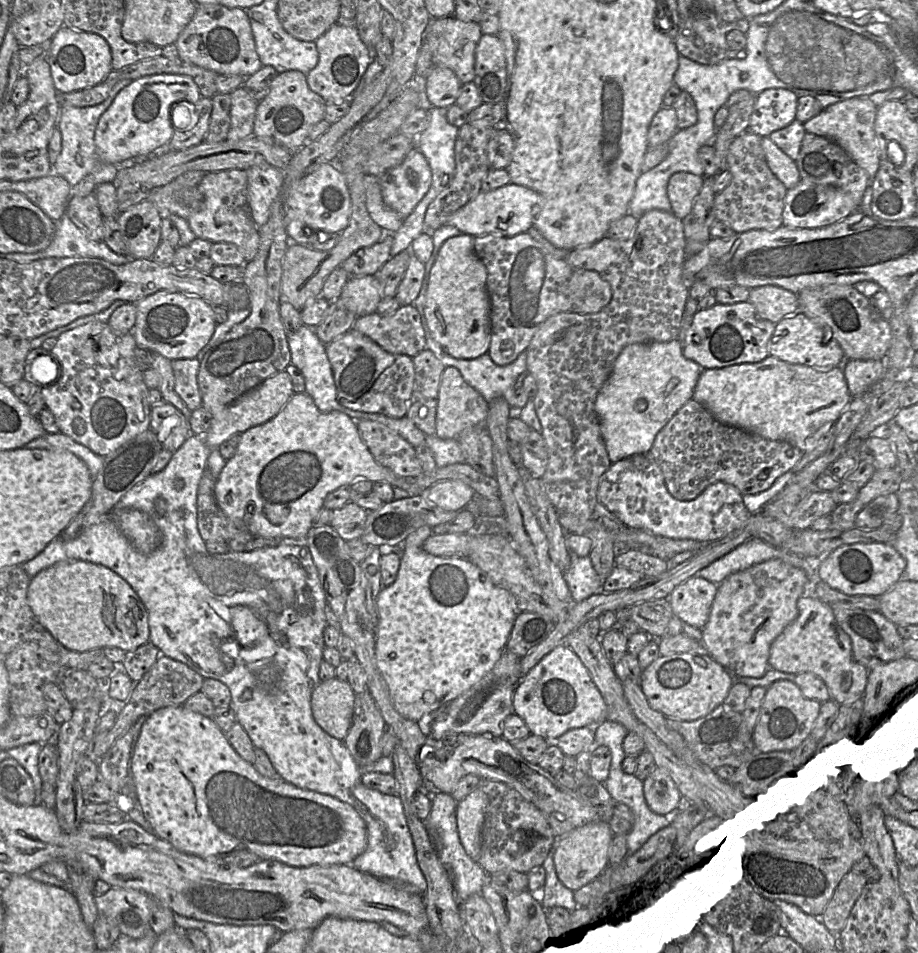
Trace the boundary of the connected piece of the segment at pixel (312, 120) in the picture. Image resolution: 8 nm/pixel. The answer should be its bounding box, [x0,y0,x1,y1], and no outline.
[253,70,326,154]

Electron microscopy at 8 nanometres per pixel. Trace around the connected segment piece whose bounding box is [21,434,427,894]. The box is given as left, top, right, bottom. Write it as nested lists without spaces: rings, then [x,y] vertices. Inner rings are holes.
[[[190,434],[161,472],[151,474],[134,486],[114,507],[114,510],[140,510],[152,517],[163,534],[161,546],[153,553],[141,554],[121,533],[114,520],[106,517],[74,540],[65,541],[62,536],[57,536],[41,553],[21,567],[32,579],[40,571],[59,562],[86,561],[105,566],[123,578],[139,596],[148,612],[149,642],[158,648],[160,655],[182,662],[204,679],[219,680],[229,688],[230,707],[236,716],[236,722],[246,731],[254,747],[266,753],[282,780],[303,790],[335,797],[351,805],[359,813],[366,824],[368,843],[366,850],[350,865],[382,880],[410,883],[418,889],[419,894],[424,894],[427,882],[417,861],[400,797],[382,794],[364,786],[361,781],[362,770],[344,741],[327,734],[313,719],[311,696],[320,683],[319,667],[325,647],[323,631],[328,625],[324,612],[327,599],[305,540],[282,540],[277,546],[247,552],[211,554],[206,549],[197,527],[197,491],[211,450],[203,436]],[[177,478],[184,481],[181,490],[174,487],[174,480]],[[158,498],[166,501],[167,510],[164,515],[154,509],[154,501]],[[236,605],[247,606],[255,613],[266,625],[266,636],[256,639],[239,638],[241,644],[238,642],[236,632],[231,626],[230,612]]]

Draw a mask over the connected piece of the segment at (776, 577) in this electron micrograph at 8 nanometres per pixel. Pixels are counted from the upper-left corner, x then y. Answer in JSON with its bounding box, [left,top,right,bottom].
[701,559,809,678]

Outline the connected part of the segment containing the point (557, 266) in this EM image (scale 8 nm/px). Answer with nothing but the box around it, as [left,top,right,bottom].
[474,232,612,366]

